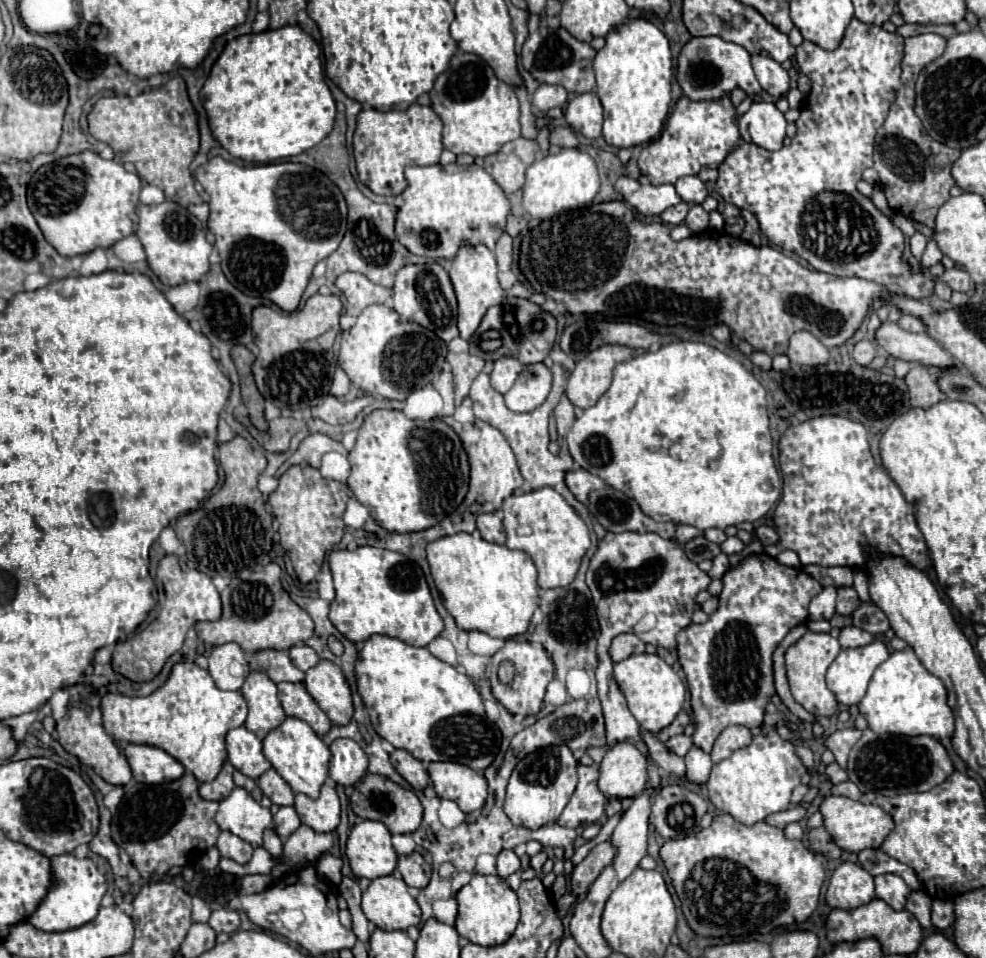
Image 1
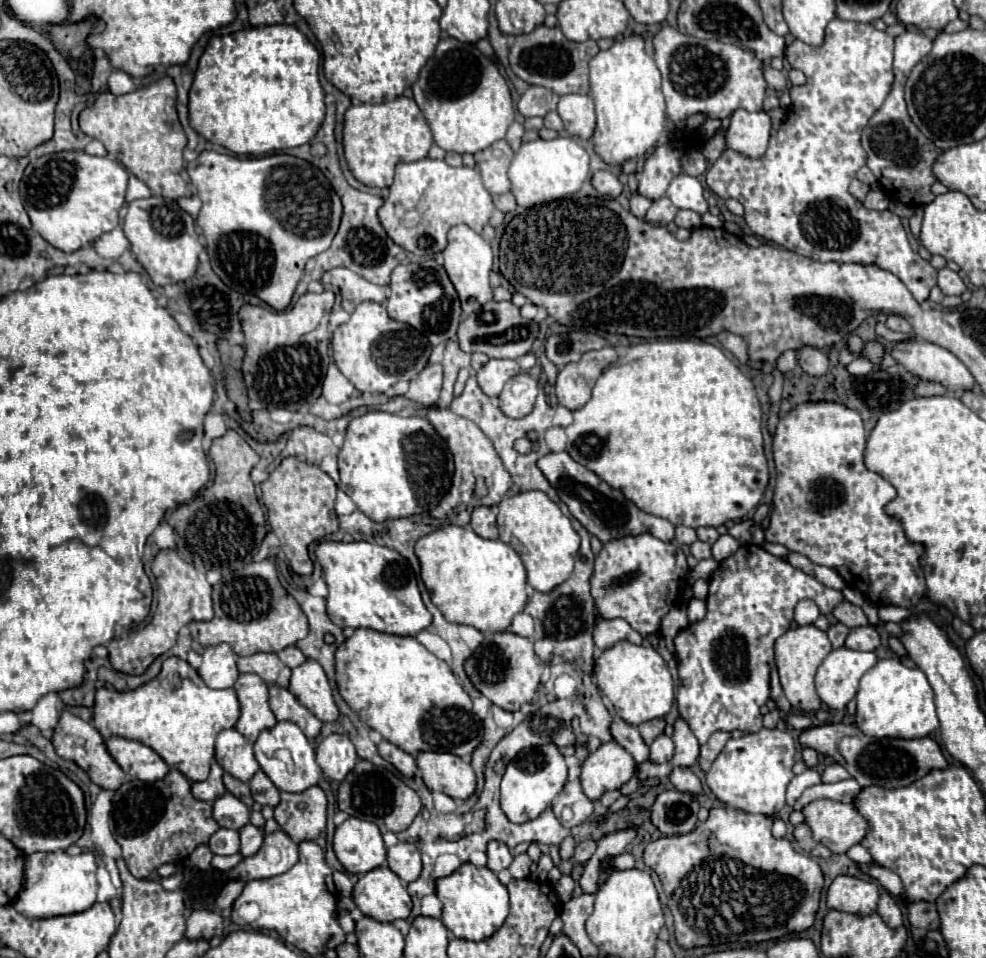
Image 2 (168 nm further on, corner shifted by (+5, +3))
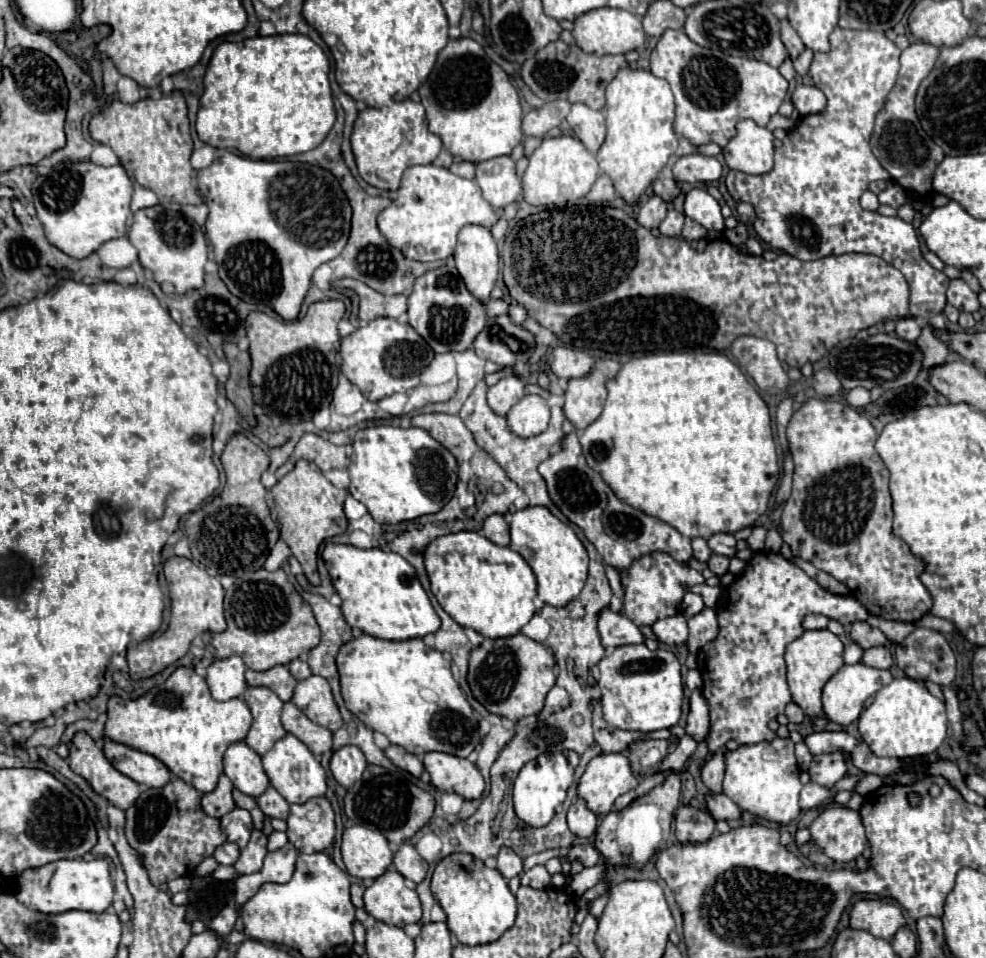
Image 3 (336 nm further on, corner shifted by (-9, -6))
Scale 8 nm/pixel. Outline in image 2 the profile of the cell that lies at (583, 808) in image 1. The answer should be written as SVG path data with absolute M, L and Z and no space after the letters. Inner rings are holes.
M569 781L565 789L559 793L557 801L553 801L553 813L557 821L565 827L575 827L587 821L593 813L593 801L583 793L581 781Z

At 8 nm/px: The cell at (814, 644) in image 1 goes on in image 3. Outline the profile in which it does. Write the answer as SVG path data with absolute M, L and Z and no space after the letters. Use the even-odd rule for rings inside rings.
M829 630L803 632L803 636L787 644L785 662L787 662L787 682L793 702L799 704L799 708L803 708L807 716L817 716L823 710L821 690L825 682L843 666L843 642Z

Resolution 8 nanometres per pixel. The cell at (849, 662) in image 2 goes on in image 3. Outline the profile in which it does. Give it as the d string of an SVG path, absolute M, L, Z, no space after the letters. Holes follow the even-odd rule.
M853 664L853 666L843 666L835 676L829 678L829 682L823 688L823 712L829 720L847 726L853 720L859 718L863 704L869 696L873 696L879 688L883 688L885 684L889 684L893 680L889 670L877 670L877 668L869 668L865 664Z

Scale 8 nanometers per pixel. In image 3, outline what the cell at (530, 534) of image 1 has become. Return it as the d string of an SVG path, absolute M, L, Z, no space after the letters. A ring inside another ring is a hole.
M543 506L517 510L511 520L511 550L521 554L537 578L537 594L549 606L567 606L585 586L587 580L587 550L571 530Z

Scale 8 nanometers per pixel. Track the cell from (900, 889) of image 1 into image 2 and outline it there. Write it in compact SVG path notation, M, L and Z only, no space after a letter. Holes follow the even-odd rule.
M881 889L879 893L881 893L881 895L879 895L879 903L877 903L877 913L881 913L883 921L885 921L889 927L901 925L901 923L903 923L903 913L901 913L901 907L897 905L895 897L893 897L889 891L885 891L885 889Z

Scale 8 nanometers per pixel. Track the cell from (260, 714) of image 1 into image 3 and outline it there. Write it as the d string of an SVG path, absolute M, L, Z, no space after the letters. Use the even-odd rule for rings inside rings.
M259 686L247 688L243 698L253 714L253 724L245 738L245 744L259 756L263 756L273 748L277 740L281 740L287 734L281 724L283 702L275 692Z

